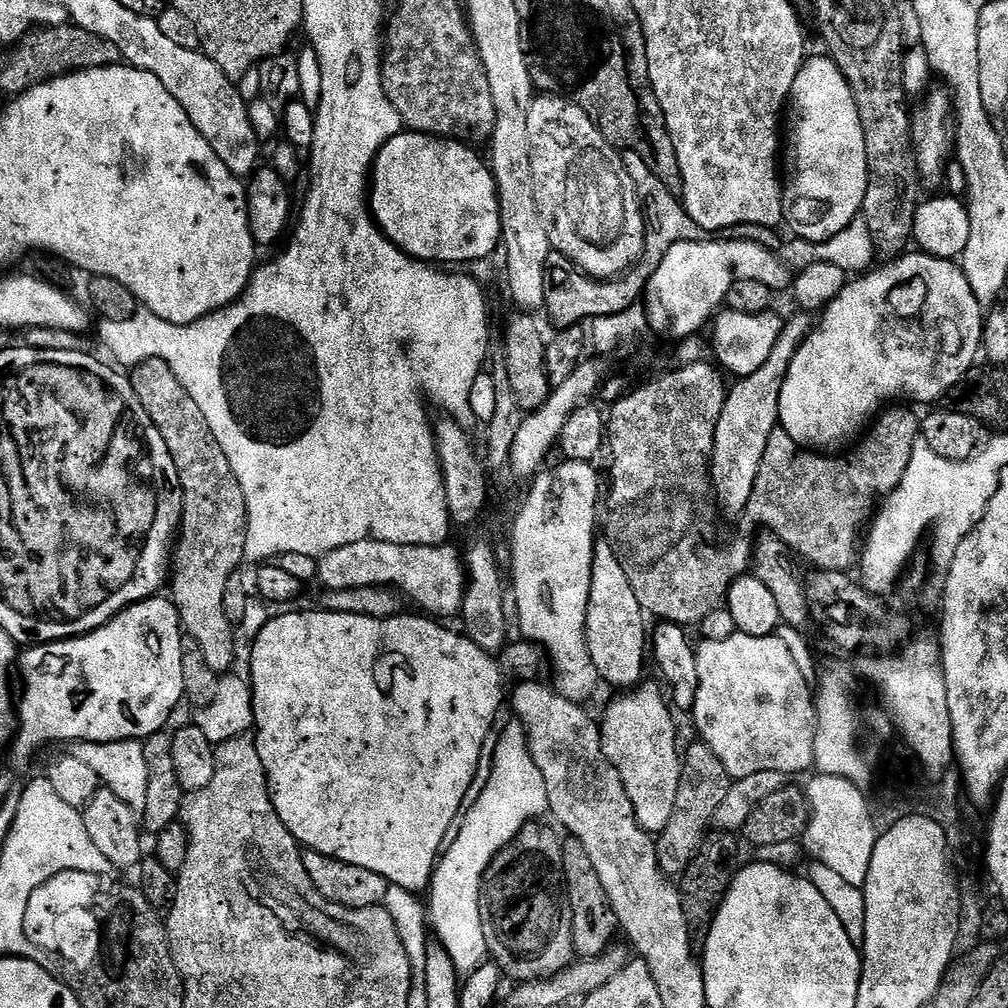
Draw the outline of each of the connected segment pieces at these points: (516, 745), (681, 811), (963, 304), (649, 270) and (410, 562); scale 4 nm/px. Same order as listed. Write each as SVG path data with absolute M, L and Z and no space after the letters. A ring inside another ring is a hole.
M511 723L505 726L500 737L495 737L494 762L486 790L482 790L482 794L478 794L478 802L463 813L458 838L443 849L432 874L430 928L440 947L450 954L456 971L461 974L473 972L479 964L485 963L488 956L480 913L480 887L484 881L484 871L527 824L539 821L543 817L540 815L549 811L546 782L542 778L542 770L538 770L530 754L528 734L523 724Z
M703 742L695 743L689 746L688 752L686 748L682 756L680 785L678 798L674 802L674 814L670 814L670 822L655 841L660 869L669 878L683 877L690 862L694 862L698 850L703 846L713 827L718 806L722 806L734 782L726 766L722 766L718 754L714 754L714 750L710 750L710 746L706 746Z
M912 250L885 264L888 264L885 268L878 269L879 267L877 267L875 270L869 270L857 275L855 279L844 285L838 298L832 300L827 308L823 309L824 321L821 324L819 321L812 328L805 340L801 342L797 353L793 355L793 361L790 362L789 373L786 374L785 384L782 386L779 427L784 428L786 434L790 434L790 438L794 438L794 442L798 442L809 450L847 449L849 447L847 444L860 431L863 433L877 419L881 409L893 402L917 400L920 404L928 404L931 400L938 399L939 396L940 399L947 397L949 390L958 384L961 378L977 363L976 355L978 357L981 355L986 312L978 302L974 290L970 290L970 282L959 263L952 260L941 260L936 256L925 255L919 250Z
M624 152L623 157L630 178L634 178L640 206L644 209L644 253L629 272L617 279L601 282L596 277L580 271L562 253L553 251L548 257L544 308L549 318L557 324L557 329L575 328L585 322L603 320L605 316L617 316L628 311L639 296L641 299L642 293L647 289L648 279L656 273L662 258L666 258L666 250L670 250L670 246L678 242L694 242L698 238L694 218L690 218L677 193L669 190L654 174L654 170L650 170L650 166L642 162L642 154Z
M377 540L350 542L350 546L319 557L318 580L327 590L354 590L364 586L395 588L433 617L444 618L440 616L452 616L455 612L457 615L464 607L466 564L462 556L448 547Z

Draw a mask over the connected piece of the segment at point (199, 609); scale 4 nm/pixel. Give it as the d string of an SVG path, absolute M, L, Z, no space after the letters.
M147 360L137 364L131 369L130 379L142 406L146 406L146 414L150 414L154 426L158 426L158 434L162 434L174 458L180 488L184 491L184 514L178 529L178 539L174 544L174 571L170 576L170 584L172 580L170 599L180 611L183 631L191 639L192 636L196 639L195 647L203 652L206 666L210 666L210 670L218 674L231 673L232 663L236 660L236 636L232 633L233 621L224 616L223 603L227 582L232 575L241 571L240 563L245 563L246 560L244 547L248 537L248 507L246 498L242 494L242 486L222 446L218 446L218 438L214 438L206 422L206 414L198 410L198 402L194 402L190 394L186 394L186 386L182 386L182 382L166 362Z

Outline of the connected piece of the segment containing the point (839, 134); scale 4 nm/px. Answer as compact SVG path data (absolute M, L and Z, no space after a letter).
M821 54L813 58L805 59L804 64L800 68L798 78L794 78L794 86L790 97L790 116L792 112L792 133L787 133L786 148L788 152L782 160L782 172L786 179L782 184L784 193L784 219L787 227L792 227L797 237L801 240L813 240L814 242L822 242L834 238L834 234L838 234L842 230L846 230L846 226L850 226L852 220L857 219L858 213L864 207L864 199L866 198L866 186L868 185L868 163L866 162L866 138L862 130L862 118L858 118L858 106L854 102L854 94L848 85L848 79L838 70L838 66L827 55Z

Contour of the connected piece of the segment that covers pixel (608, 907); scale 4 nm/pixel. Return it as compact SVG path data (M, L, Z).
M575 838L565 839L563 845L564 879L572 907L576 955L579 959L589 960L605 952L617 939L616 915L610 898L602 886L602 878L598 878L598 870L594 870L594 862L590 862L590 854L586 854L586 846L582 846L582 842L578 842Z

